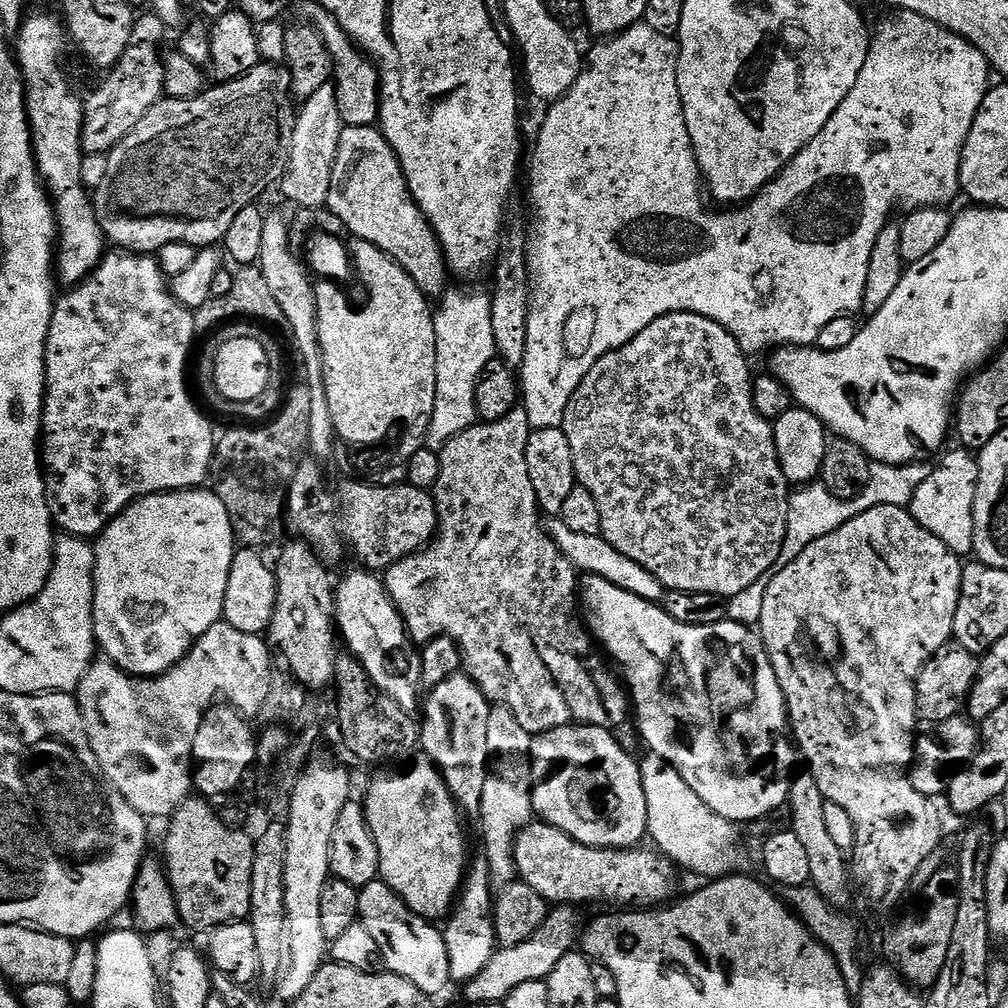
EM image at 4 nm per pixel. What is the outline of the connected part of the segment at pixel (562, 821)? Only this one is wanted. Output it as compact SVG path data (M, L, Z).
M567 724L549 732L541 732L532 742L532 810L543 823L562 830L570 838L591 848L635 848L648 835L646 818L646 790L642 790L642 774L637 757L622 750L613 733L606 728L589 724Z

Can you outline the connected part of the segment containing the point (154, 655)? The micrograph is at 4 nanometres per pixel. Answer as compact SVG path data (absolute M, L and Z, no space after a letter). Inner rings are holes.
M203 487L188 488L185 492L159 492L153 496L144 496L140 500L135 500L128 508L124 508L121 512L107 524L99 536L95 537L94 547L96 553L94 554L94 602L92 603L92 625L94 626L94 634L96 635L96 643L99 651L103 653L107 659L111 660L113 664L117 664L123 672L127 672L129 676L143 676L145 678L149 676L160 676L166 670L173 668L181 658L183 658L187 652L192 649L192 645L196 643L198 638L202 638L202 634L206 634L206 630L210 630L210 626L221 623L224 614L224 603L226 602L226 582L230 578L230 562L234 562L234 554L238 547L238 541L236 538L236 532L232 528L230 522L230 514L226 510L226 506L222 506L222 498L216 496L215 491L208 490L204 492Z

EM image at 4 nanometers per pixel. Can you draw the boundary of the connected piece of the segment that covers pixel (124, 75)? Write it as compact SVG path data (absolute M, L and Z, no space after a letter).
M151 14L135 17L130 42L126 54L116 63L112 76L105 84L100 84L84 100L84 125L80 147L89 156L103 156L114 150L158 101L165 99L164 56L160 43L164 40L166 29L163 22Z

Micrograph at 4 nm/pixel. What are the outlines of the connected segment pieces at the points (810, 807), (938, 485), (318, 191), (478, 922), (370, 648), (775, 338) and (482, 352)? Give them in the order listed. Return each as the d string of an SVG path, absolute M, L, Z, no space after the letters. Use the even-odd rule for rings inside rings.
M800 770L792 777L790 794L786 805L786 813L792 819L790 831L798 834L802 847L806 850L806 858L810 862L811 887L822 894L829 904L841 906L848 900L848 884L850 885L850 866L846 861L846 852L838 848L826 827L825 799L822 790L818 790L818 782L814 782L812 773Z
M945 451L935 461L932 473L926 478L926 482L922 482L922 486L918 486L918 490L912 495L910 511L912 517L923 528L930 530L930 534L938 538L938 542L946 542L946 546L955 556L968 558L974 552L974 498L978 486L980 462L971 451L959 451Z
M330 82L322 86L322 90L310 94L308 100L303 101L296 117L292 149L288 168L284 171L282 187L284 187L285 198L293 200L297 209L322 208L327 205L341 127L336 86L335 83Z
M483 858L473 859L467 869L458 899L442 928L446 954L450 956L450 974L453 981L467 982L482 974L482 970L486 970L490 958L497 950L496 931L492 925L494 902L491 890L494 888L488 874L488 863Z
M355 566L334 588L334 623L339 639L360 663L373 688L381 696L389 696L402 711L415 713L422 704L420 654L413 644L408 627L390 598L383 579L363 566Z
M893 11L892 16L888 16L881 22L877 28L874 28L874 35L871 37L868 46L868 57L862 66L862 74L858 74L858 82L854 82L854 90L850 90L850 94L846 94L846 99L842 102L842 106L838 106L838 110L834 110L834 114L830 118L830 122L826 122L826 126L822 126L822 134L818 134L818 138L814 138L793 158L792 161L785 166L784 169L776 176L774 180L768 183L758 195L753 196L743 206L733 207L731 210L720 210L724 212L704 212L704 200L700 197L700 188L702 192L702 177L700 167L696 161L696 155L692 152L692 143L690 142L690 130L686 130L686 118L682 114L682 98L678 94L678 74L676 69L680 62L680 49L677 41L666 34L658 34L658 30L650 30L650 26L646 23L638 23L630 26L625 32L618 32L607 42L596 42L592 49L587 49L586 63L580 72L578 82L574 82L572 89L560 97L551 105L552 108L544 116L544 125L540 128L540 133L536 136L536 149L532 152L532 208L536 211L536 233L530 236L530 251L528 253L528 274L530 277L530 307L528 310L528 333L526 334L526 354L524 355L524 363L518 369L518 379L522 389L522 407L528 415L529 429L538 428L558 428L564 423L564 415L566 414L566 406L570 402L570 398L574 398L574 390L578 390L578 386L582 382L582 378L586 378L586 374L590 374L590 370L594 366L594 362L598 362L598 358L602 358L606 354L610 354L614 350L618 350L622 346L626 346L626 342L630 342L638 334L642 334L642 330L646 330L646 326L650 326L650 322L654 322L658 318L662 318L671 312L689 312L690 314L702 314L706 318L710 318L714 322L718 322L727 330L737 342L740 348L746 354L752 352L760 352L763 348L767 350L775 349L777 346L812 346L815 345L818 334L822 334L822 330L830 322L834 322L834 318L839 316L847 316L856 314L864 307L864 295L866 294L866 269L870 266L870 250L874 250L874 238L878 238L878 234L884 229L884 225L889 223L891 214L895 208L904 208L903 210L913 210L919 208L939 208L948 206L948 203L957 195L961 195L960 186L960 155L964 149L966 138L970 134L970 126L974 122L974 118L978 114L978 110L982 106L982 98L988 92L990 87L990 65L988 58L976 49L970 42L966 42L961 36L956 36L952 32L947 32L942 26L938 26L934 22L930 22L926 18L922 18L913 12Z
M447 289L433 311L435 328L435 412L424 446L440 452L448 441L477 421L474 390L486 363L497 357L494 342L492 297L485 291Z

